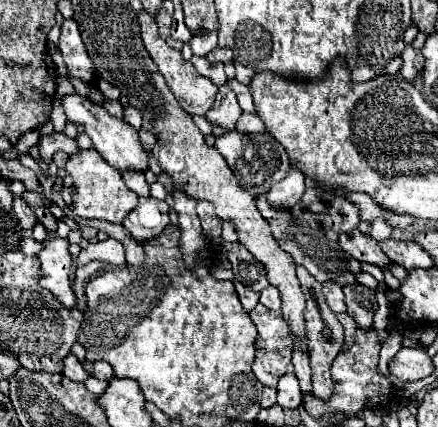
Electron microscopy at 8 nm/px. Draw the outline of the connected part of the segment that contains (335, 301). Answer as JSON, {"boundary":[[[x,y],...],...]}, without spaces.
{"boundary":[[[326,282],[324,284],[324,296],[326,296],[326,304],[330,306],[330,310],[334,314],[342,314],[346,312],[346,302],[344,302],[344,292],[338,284],[334,282]]]}

